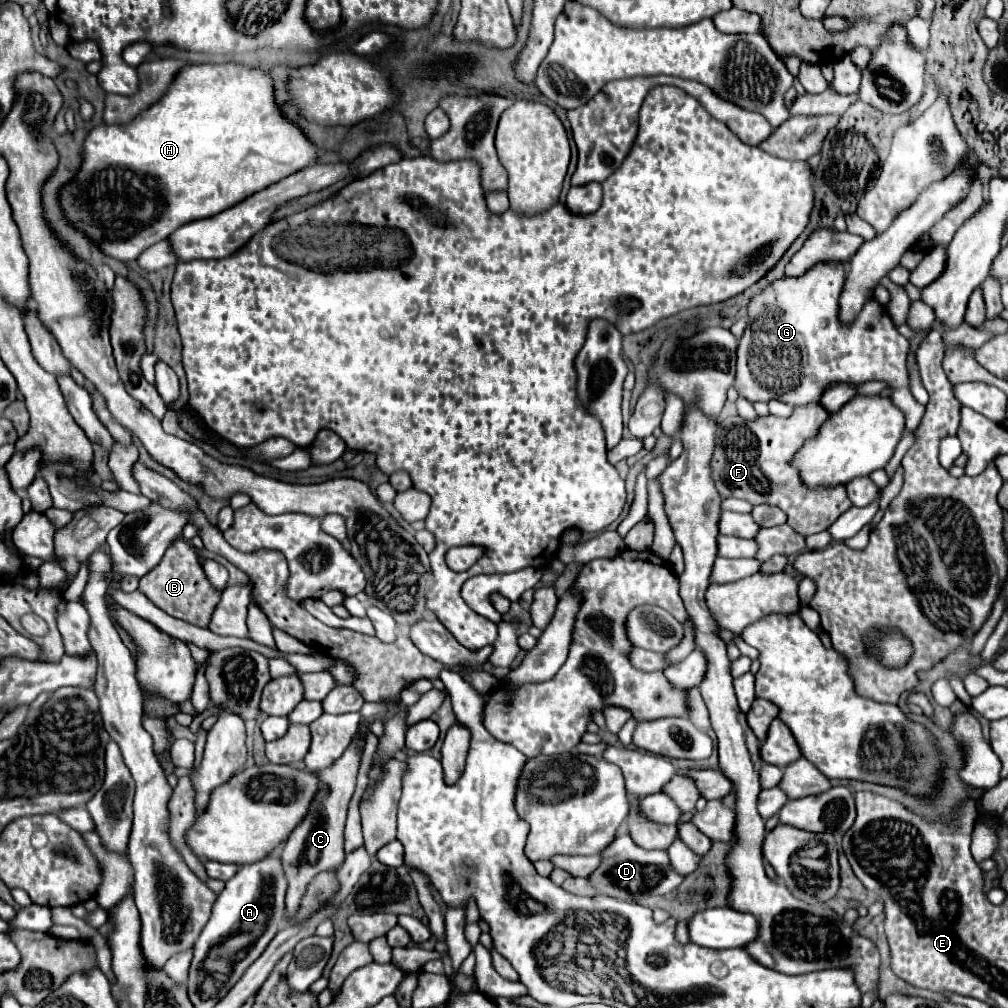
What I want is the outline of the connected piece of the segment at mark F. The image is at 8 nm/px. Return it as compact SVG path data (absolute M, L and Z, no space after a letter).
M820 404L794 408L790 418L764 416L748 422L740 416L726 418L716 430L716 450L712 456L712 478L722 498L742 498L750 504L772 504L788 514L788 524L802 536L830 528L846 510L852 508L846 486L810 488L802 482L796 468L790 468L794 454L818 434L828 412Z

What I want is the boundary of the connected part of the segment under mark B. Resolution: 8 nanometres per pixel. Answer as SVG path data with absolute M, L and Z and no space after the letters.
M182 540L168 548L164 560L152 572L148 572L148 576L140 578L138 590L146 594L146 598L152 600L166 614L200 628L208 628L212 612L220 600L220 592L216 592L216 588L212 588L212 584L208 582L194 548Z

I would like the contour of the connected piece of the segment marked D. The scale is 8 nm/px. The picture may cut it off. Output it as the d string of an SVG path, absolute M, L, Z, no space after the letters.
M622 834L602 852L602 864L590 876L590 880L600 894L614 896L620 900L638 900L648 894L658 896L676 890L682 884L684 876L672 868L666 850L644 850L634 844L628 834Z

